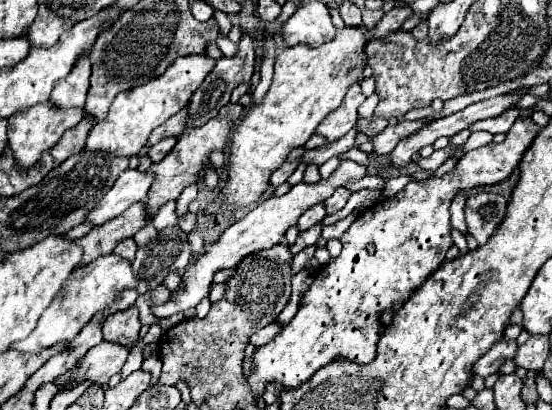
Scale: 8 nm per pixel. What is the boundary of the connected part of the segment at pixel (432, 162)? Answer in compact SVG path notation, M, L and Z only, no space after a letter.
M447 145L445 149L435 151L431 157L427 157L427 159L419 159L419 165L421 165L423 169L435 171L445 159L449 159L449 157L453 157L453 155L455 155L455 147L453 147L453 145Z

